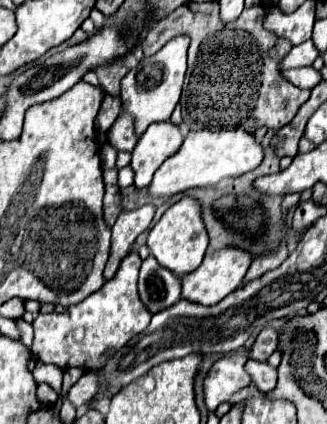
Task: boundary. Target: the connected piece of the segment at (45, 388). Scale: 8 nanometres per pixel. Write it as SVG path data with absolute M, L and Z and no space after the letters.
M39 384L39 386L37 386L37 400L39 400L41 404L53 406L55 400L57 400L57 394L55 394L55 390L53 390L49 384Z

